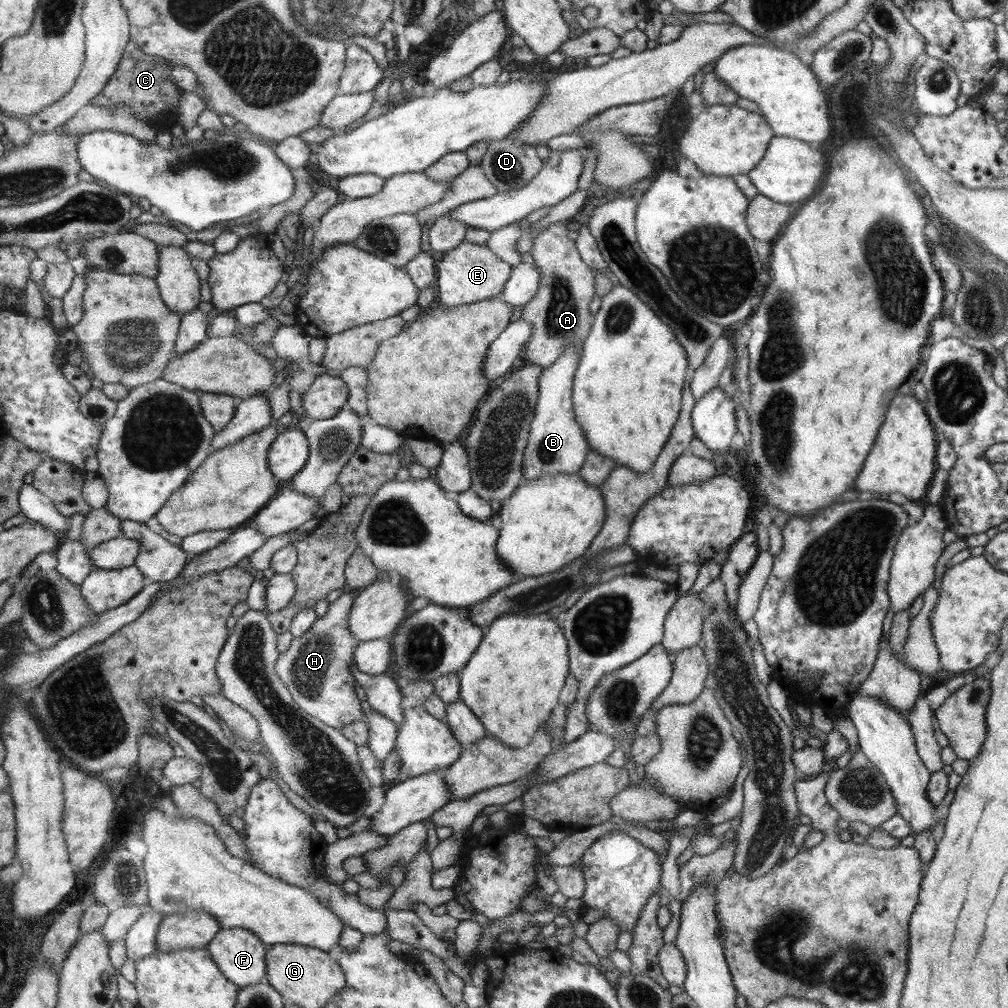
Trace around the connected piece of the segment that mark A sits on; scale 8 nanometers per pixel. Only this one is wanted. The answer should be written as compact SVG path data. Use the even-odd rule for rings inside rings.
M560 221L542 229L533 239L534 265L511 265L512 273L500 298L510 306L522 306L521 318L532 325L530 340L523 355L529 362L542 368L552 366L569 342L583 344L591 329L592 316L588 304L594 298L594 273L581 259L575 240L568 237L574 225Z

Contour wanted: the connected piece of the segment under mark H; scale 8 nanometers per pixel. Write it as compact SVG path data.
M346 589L340 598L329 604L326 613L316 618L304 635L293 638L288 650L279 653L274 668L294 702L305 713L335 729L344 728L355 720L364 721L367 714L356 694L356 679L351 673L354 652L360 641L348 631L348 618L357 592Z

